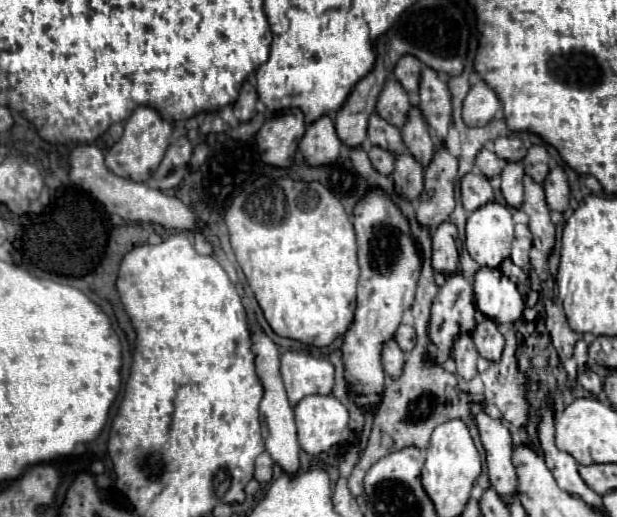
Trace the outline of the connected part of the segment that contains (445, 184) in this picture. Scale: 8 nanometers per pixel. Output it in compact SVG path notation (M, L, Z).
M439 144L431 164L425 170L425 190L419 196L417 220L423 226L435 228L441 222L449 220L449 214L455 208L453 188L457 178L457 158Z

